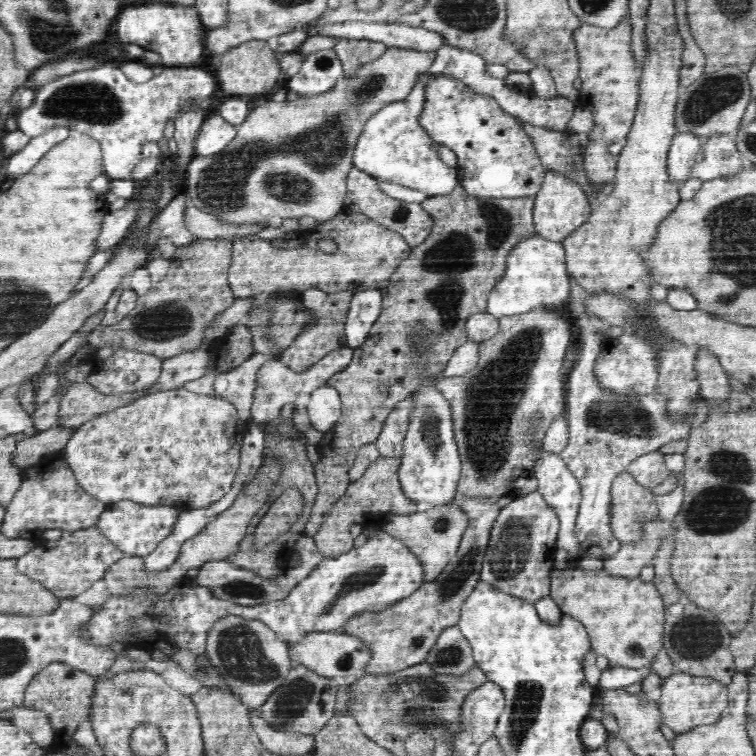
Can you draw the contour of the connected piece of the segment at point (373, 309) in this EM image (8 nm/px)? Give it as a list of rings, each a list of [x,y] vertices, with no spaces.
[[[360,288],[353,294],[345,324],[348,347],[355,349],[369,337],[370,329],[383,308],[382,298],[380,289]]]

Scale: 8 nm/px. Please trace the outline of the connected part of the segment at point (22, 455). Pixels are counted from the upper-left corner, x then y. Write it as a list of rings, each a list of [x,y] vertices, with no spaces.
[[[54,427],[32,437],[26,437],[14,450],[12,463],[24,470],[38,463],[43,456],[62,451],[75,433],[72,427]]]

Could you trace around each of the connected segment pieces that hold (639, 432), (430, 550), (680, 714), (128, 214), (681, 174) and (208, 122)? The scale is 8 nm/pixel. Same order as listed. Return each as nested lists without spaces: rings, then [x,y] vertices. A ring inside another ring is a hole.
[[[571,277],[571,294],[567,311],[570,313],[572,323],[578,328],[578,336],[581,348],[580,359],[576,366],[569,372],[567,392],[565,393],[564,404],[568,411],[569,443],[560,453],[564,457],[565,464],[568,465],[570,472],[574,473],[576,480],[581,486],[581,503],[578,516],[575,521],[574,536],[577,542],[577,550],[580,556],[596,556],[595,558],[608,559],[609,556],[616,554],[621,547],[621,540],[614,536],[612,529],[612,485],[613,480],[622,472],[627,472],[628,465],[638,456],[644,456],[649,452],[658,450],[661,446],[673,441],[685,440],[690,436],[692,417],[672,417],[668,413],[668,397],[664,393],[650,392],[643,393],[642,396],[625,396],[622,393],[614,393],[610,389],[602,388],[594,376],[594,365],[598,358],[604,339],[599,336],[597,330],[605,326],[605,322],[600,320],[600,324],[594,323],[594,315],[587,314],[586,309],[582,308],[582,292],[584,288],[574,282]]]
[[[449,502],[444,505],[436,505],[424,512],[414,512],[408,515],[392,515],[383,522],[382,529],[386,534],[399,538],[404,546],[421,562],[423,568],[423,584],[434,582],[440,572],[456,556],[462,535],[468,530],[470,516],[462,505]]]
[[[678,672],[668,676],[659,686],[657,695],[658,709],[662,722],[666,723],[676,734],[682,735],[694,727],[714,724],[722,712],[728,706],[727,686],[712,678],[690,676],[684,672]]]
[[[138,194],[127,200],[124,208],[106,213],[100,238],[94,242],[95,250],[104,251],[112,248],[122,241],[122,238],[129,232],[130,226],[138,221],[138,212],[143,202],[138,200]]]
[[[676,132],[668,153],[670,178],[682,185],[690,178],[696,155],[702,150],[700,137],[694,132]]]
[[[216,108],[202,123],[195,142],[195,155],[212,157],[230,144],[236,135],[237,127],[226,122]]]

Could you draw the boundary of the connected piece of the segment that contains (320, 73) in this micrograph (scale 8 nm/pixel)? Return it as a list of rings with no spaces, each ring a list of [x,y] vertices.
[[[326,48],[306,55],[300,70],[289,79],[286,88],[299,97],[327,92],[343,73],[344,68],[335,49]]]

